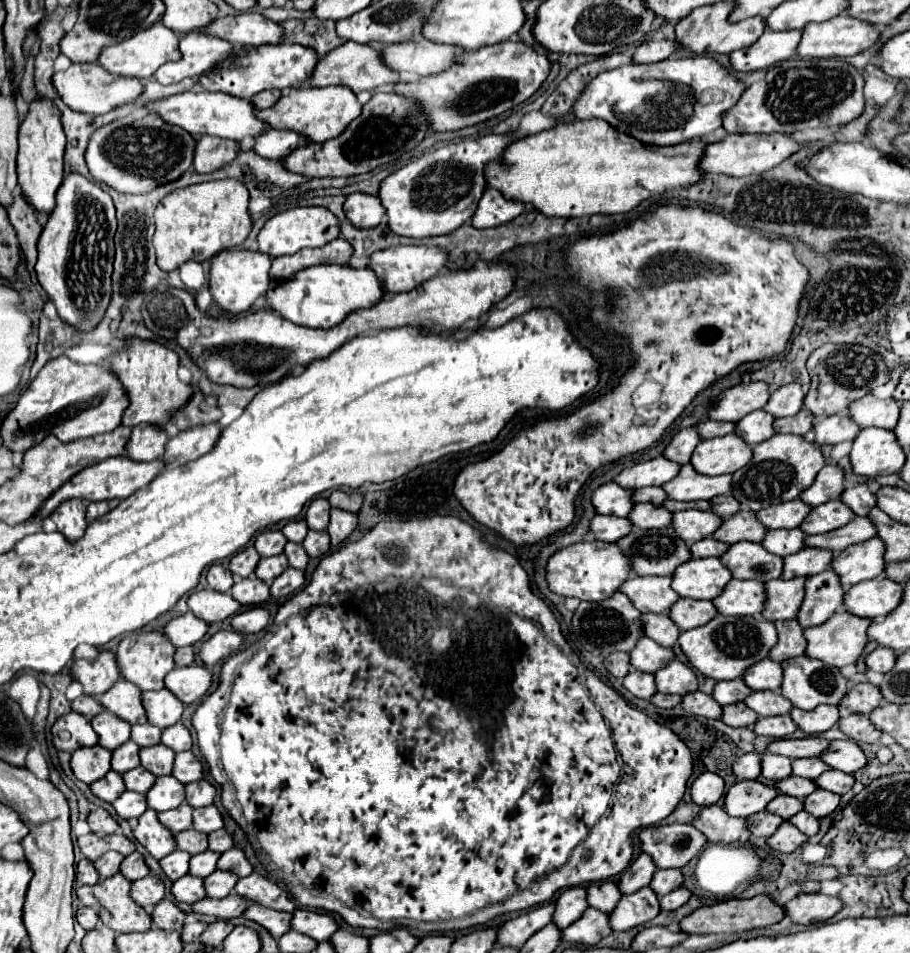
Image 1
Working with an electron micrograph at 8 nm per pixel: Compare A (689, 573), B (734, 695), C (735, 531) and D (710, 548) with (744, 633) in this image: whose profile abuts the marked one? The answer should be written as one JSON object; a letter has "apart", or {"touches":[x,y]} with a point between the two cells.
{"A":"apart","B":{"touches":[729,679]},"C":"apart","D":"apart"}

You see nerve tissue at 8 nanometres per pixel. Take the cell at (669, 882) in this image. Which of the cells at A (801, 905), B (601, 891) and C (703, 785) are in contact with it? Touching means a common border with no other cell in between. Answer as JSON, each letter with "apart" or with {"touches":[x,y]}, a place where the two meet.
{"A":"apart","B":"apart","C":"apart"}

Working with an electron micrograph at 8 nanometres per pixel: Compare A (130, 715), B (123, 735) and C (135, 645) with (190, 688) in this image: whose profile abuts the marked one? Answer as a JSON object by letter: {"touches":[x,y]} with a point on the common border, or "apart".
{"A":"apart","B":"apart","C":{"touches":[168,674]}}

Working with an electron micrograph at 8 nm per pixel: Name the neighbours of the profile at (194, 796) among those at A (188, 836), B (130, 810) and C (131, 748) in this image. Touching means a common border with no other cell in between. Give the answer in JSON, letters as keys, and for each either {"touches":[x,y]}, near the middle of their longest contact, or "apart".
{"A":"apart","B":"apart","C":"apart"}

